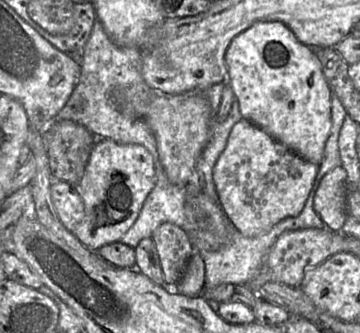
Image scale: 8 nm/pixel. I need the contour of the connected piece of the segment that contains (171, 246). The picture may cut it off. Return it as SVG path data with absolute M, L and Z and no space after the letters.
M165 222L151 235L159 255L165 284L174 285L181 278L194 248L183 228Z

